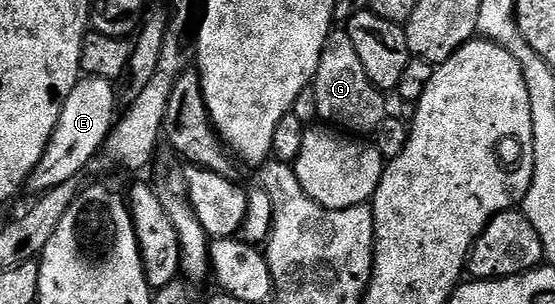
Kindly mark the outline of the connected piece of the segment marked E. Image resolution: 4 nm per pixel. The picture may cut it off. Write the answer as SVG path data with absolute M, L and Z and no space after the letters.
M80 77L78 84L73 88L73 92L69 92L69 100L65 100L65 104L61 108L61 120L57 120L57 128L45 148L45 156L41 156L37 168L31 173L29 179L30 189L35 189L35 192L52 190L63 182L76 181L80 177L78 174L90 167L92 158L99 153L100 148L103 147L104 140L111 135L111 127L117 121L115 98L117 102L117 90L112 83L100 78Z

